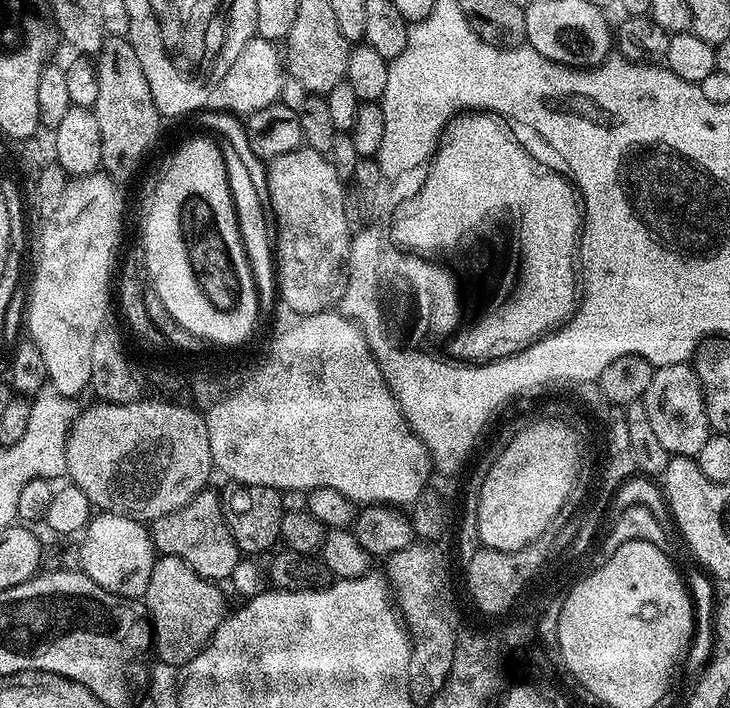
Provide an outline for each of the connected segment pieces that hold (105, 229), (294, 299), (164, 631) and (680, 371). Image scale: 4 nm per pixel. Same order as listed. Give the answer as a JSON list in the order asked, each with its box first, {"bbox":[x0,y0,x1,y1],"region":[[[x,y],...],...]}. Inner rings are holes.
[{"bbox":[27,174,122,398],"region":[[[93,174],[69,179],[66,194],[62,194],[62,203],[59,204],[58,210],[54,210],[54,214],[43,221],[44,229],[40,232],[40,248],[38,246],[38,251],[35,253],[34,266],[36,266],[36,273],[32,276],[32,297],[28,300],[27,335],[36,343],[38,350],[42,350],[42,358],[46,362],[46,370],[48,371],[48,384],[57,388],[62,394],[73,398],[79,397],[79,392],[83,388],[85,391],[92,383],[94,338],[105,327],[104,315],[108,312],[108,287],[111,289],[114,284],[114,267],[118,262],[118,253],[112,249],[112,244],[115,244],[117,224],[119,224],[119,208],[122,207],[119,201],[116,200],[116,193],[112,191],[116,183],[117,181],[107,174]]]},{"bbox":[266,146,353,318],"region":[[[301,146],[290,150],[290,154],[282,154],[278,158],[274,158],[267,165],[268,168],[268,192],[266,188],[266,200],[270,205],[270,216],[274,221],[274,279],[278,285],[278,296],[284,304],[292,312],[297,312],[297,317],[303,318],[313,316],[319,312],[327,312],[333,306],[339,305],[344,294],[345,285],[345,268],[348,260],[348,248],[352,244],[353,233],[349,232],[346,226],[346,211],[343,206],[344,195],[346,193],[345,181],[340,180],[338,174],[335,173],[335,166],[327,155],[313,148]]]},{"bbox":[142,556,226,666],"region":[[[160,556],[150,574],[150,586],[142,598],[152,621],[154,652],[163,663],[186,666],[210,642],[226,615],[226,596],[219,583],[207,580],[182,558]]]},{"bbox":[643,363,710,458],"region":[[[691,363],[667,364],[656,368],[652,374],[650,390],[646,390],[643,402],[651,429],[666,451],[672,456],[695,458],[698,450],[702,450],[710,429],[704,405],[704,391],[700,388],[698,374],[692,369]]]}]

